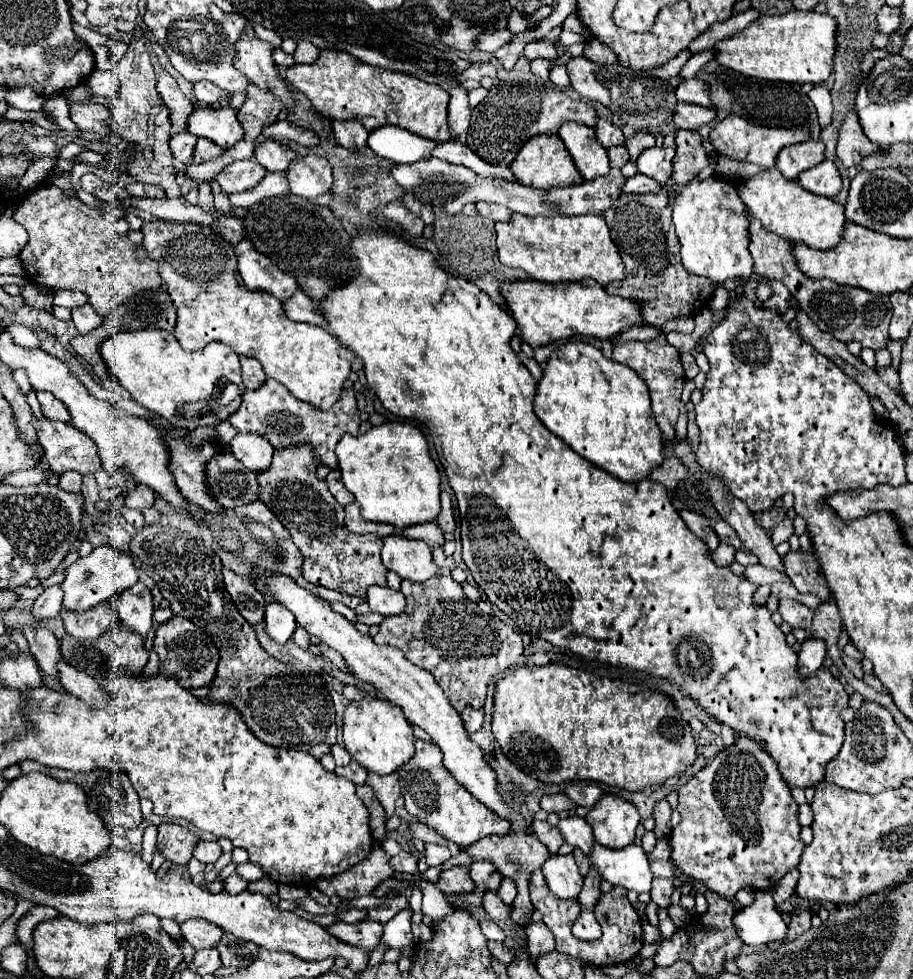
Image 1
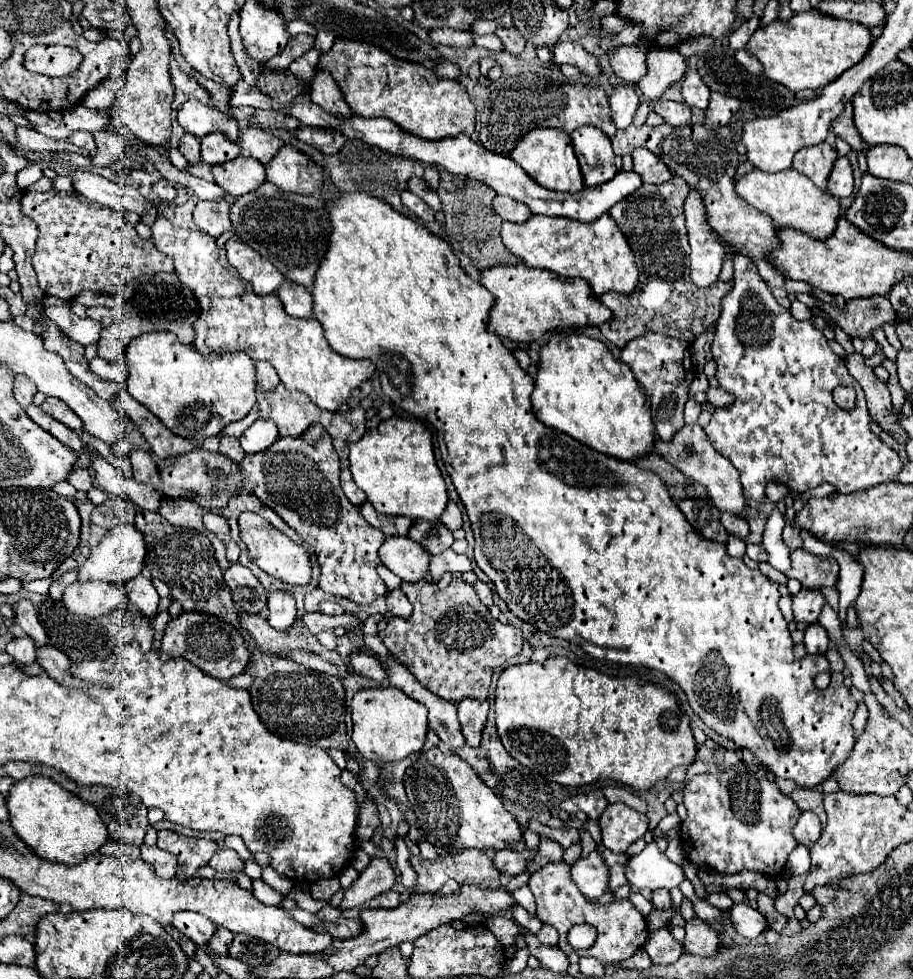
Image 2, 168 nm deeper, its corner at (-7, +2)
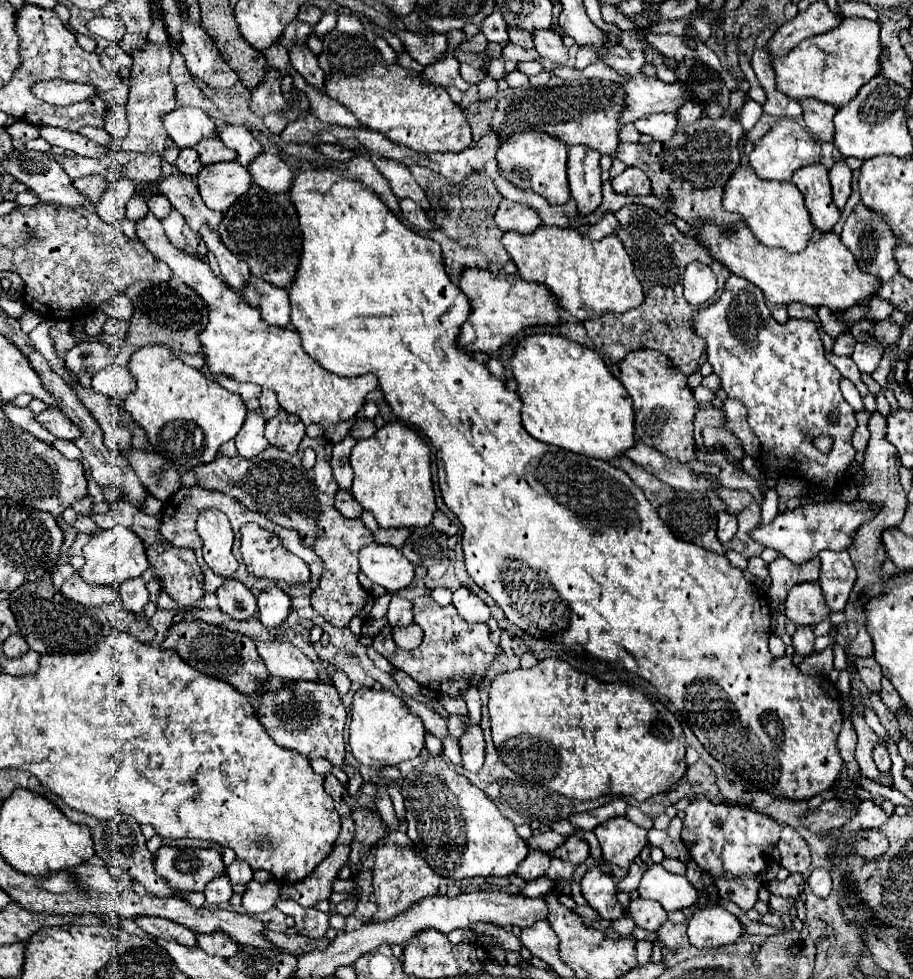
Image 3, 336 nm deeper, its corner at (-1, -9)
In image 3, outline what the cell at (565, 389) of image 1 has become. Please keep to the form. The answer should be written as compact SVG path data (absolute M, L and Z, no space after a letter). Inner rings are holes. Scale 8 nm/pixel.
M533 334L515 348L511 370L523 400L523 428L533 438L601 460L613 460L635 444L633 402L595 350L563 336Z

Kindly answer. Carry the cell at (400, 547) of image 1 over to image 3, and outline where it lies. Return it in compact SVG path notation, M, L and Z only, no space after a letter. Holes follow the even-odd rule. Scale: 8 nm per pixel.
M369 544L359 552L359 566L375 584L393 590L407 588L415 578L415 566L397 548Z

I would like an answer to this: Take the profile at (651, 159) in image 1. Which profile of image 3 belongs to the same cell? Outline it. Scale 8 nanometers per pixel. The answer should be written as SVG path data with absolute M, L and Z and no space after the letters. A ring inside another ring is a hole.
M627 168L623 174L613 178L613 190L621 194L637 194L637 196L649 196L649 178L639 168Z

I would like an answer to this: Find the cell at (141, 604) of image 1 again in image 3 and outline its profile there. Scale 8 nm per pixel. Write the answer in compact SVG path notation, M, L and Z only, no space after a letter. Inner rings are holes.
M141 578L125 580L119 588L119 594L121 594L127 610L131 610L133 614L143 614L143 608L149 602L149 592L147 592L145 582Z

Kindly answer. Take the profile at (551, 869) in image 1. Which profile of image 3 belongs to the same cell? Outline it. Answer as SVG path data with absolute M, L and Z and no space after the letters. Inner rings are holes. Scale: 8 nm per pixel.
M597 866L589 868L587 874L581 880L581 894L587 900L587 904L599 912L601 918L613 920L623 916L623 910L615 898L617 888L615 880L603 874Z

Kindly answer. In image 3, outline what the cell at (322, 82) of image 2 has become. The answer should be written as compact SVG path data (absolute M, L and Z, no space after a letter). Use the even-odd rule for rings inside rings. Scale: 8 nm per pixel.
M295 46L289 52L293 68L307 80L309 86L315 86L317 90L325 92L325 74L317 64L317 56L307 46Z

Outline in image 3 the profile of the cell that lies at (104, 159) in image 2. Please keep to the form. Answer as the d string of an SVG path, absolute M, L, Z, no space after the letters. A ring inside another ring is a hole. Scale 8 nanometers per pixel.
M91 174L91 176L77 178L73 184L75 184L75 188L81 190L91 202L97 204L97 202L101 200L101 194L103 194L105 186L107 186L107 180L105 180L105 176L101 176L101 174Z

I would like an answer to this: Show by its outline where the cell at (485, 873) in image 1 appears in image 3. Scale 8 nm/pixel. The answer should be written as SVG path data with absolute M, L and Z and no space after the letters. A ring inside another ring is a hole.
M529 852L529 856L519 864L517 876L529 882L533 878L543 876L547 868L549 868L549 856L545 852Z

